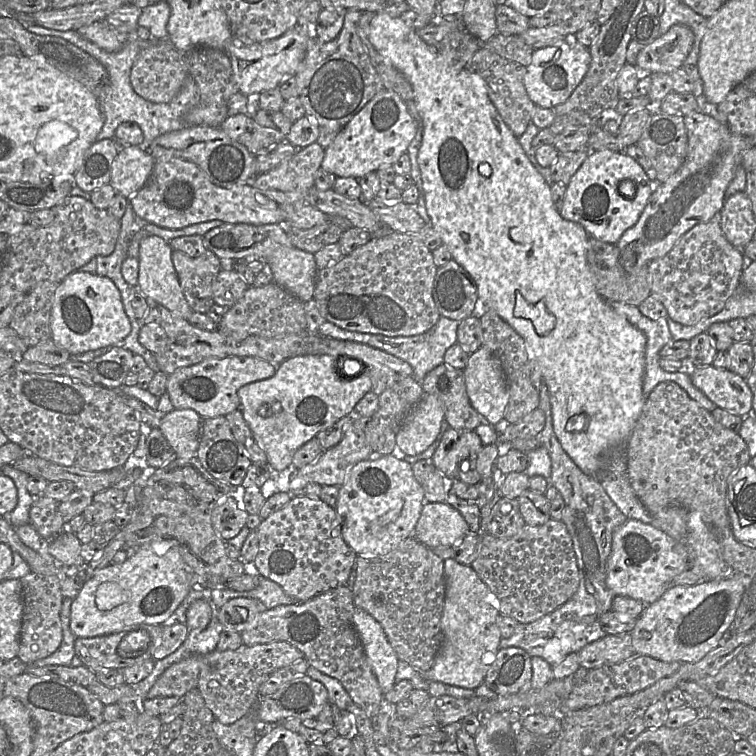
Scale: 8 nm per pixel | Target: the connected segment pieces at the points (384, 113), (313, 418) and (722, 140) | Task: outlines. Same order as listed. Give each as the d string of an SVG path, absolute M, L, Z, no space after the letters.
M384 88L352 117L326 148L321 169L336 177L360 179L370 172L392 166L407 152L417 128L418 123L410 114L406 101Z
M301 355L290 358L277 367L271 378L244 385L238 390L240 410L256 441L267 454L273 472L280 473L290 467L295 452L306 442L345 416L355 413L357 403L372 390L369 373L363 370L356 376L346 376L343 366L330 355Z
M701 112L684 116L688 148L682 166L664 183L657 184L639 220L627 229L616 246L627 272L638 271L652 260L665 256L692 227L706 223L721 212L725 192L735 170L742 164L748 141L730 131L726 124Z

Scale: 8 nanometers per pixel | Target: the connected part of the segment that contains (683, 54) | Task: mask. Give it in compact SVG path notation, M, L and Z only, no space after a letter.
M683 24L673 25L665 34L644 46L638 53L636 67L643 72L671 74L681 68L692 48L693 42L694 34L688 26Z

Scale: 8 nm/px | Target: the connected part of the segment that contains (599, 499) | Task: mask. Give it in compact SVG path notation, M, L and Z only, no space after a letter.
M542 380L539 408L545 413L546 419L543 431L536 438L551 457L550 485L558 489L565 502L563 522L573 541L580 584L574 596L561 607L531 623L519 623L511 637L501 639L500 648L521 648L530 657L539 656L554 667L563 662L569 654L579 653L586 645L607 635L600 625L600 617L611 611L616 597L606 584L607 561L612 550L614 532L628 518L611 500L601 482L585 474L561 446L554 432L553 416L546 415L546 393L546 383Z

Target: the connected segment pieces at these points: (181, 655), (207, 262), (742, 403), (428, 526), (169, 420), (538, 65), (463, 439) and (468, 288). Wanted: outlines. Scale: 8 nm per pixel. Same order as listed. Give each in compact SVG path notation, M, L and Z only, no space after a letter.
M216 610L208 626L203 630L191 629L182 645L167 657L155 661L152 672L142 681L132 685L140 697L145 698L159 676L172 664L177 663L190 655L205 655L216 650L220 634L224 630L223 625L216 617Z
M173 250L172 261L188 305L195 312L207 314L215 304L213 282L222 270L220 259L209 250L196 258Z
M687 363L689 367L689 375L693 385L699 389L710 401L712 401L717 407L728 410L741 417L752 415L752 391L748 386L746 379L742 378L738 374L730 371L729 369L716 368L713 365L704 367L692 367Z
M427 502L414 537L426 547L455 547L469 532L462 514L447 502Z
M174 409L163 415L159 429L178 458L197 456L202 420L193 409Z
M567 36L554 46L535 49L523 79L529 98L542 108L554 108L565 102L585 77L590 62L589 49L581 45L575 36Z
M449 427L432 458L433 464L447 480L456 480L463 462L476 460L482 447L482 441L475 431Z
M454 259L438 268L433 298L441 316L459 322L477 315L480 309L476 284Z

